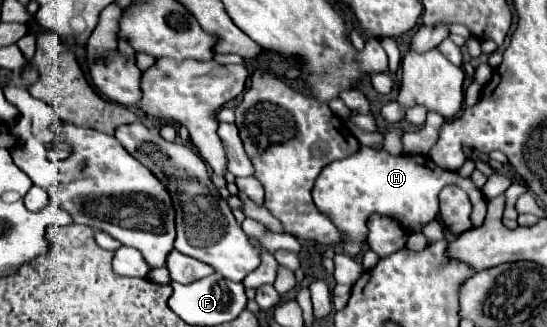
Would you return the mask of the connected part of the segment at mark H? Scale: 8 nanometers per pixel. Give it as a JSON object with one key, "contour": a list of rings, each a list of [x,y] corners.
{"contour":[[[361,145],[355,155],[329,163],[315,181],[313,201],[319,211],[327,215],[339,229],[343,251],[355,257],[361,253],[361,247],[367,241],[367,219],[373,213],[395,219],[405,233],[419,233],[423,225],[439,215],[439,193],[445,185],[457,185],[469,193],[473,205],[471,223],[473,227],[479,227],[485,219],[487,203],[471,179],[463,179],[455,171],[437,167],[425,155],[417,155],[417,159],[411,155],[393,157],[379,147]]]}

